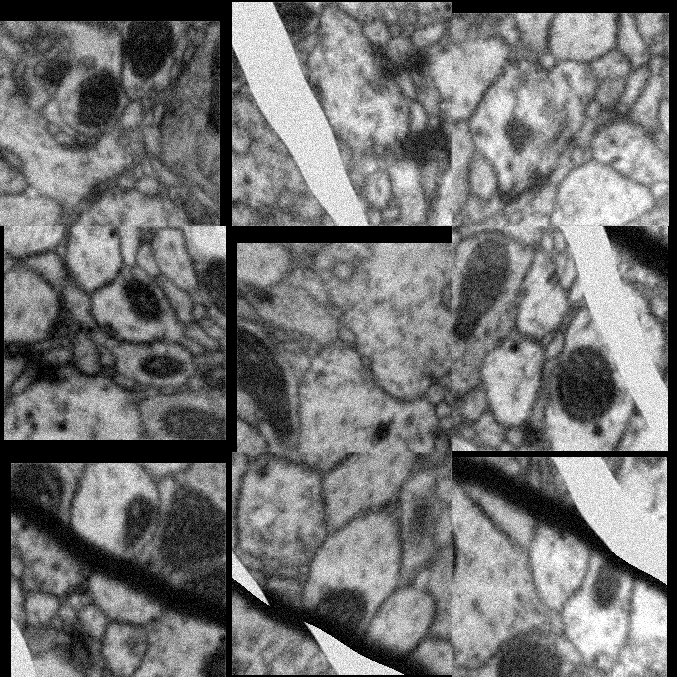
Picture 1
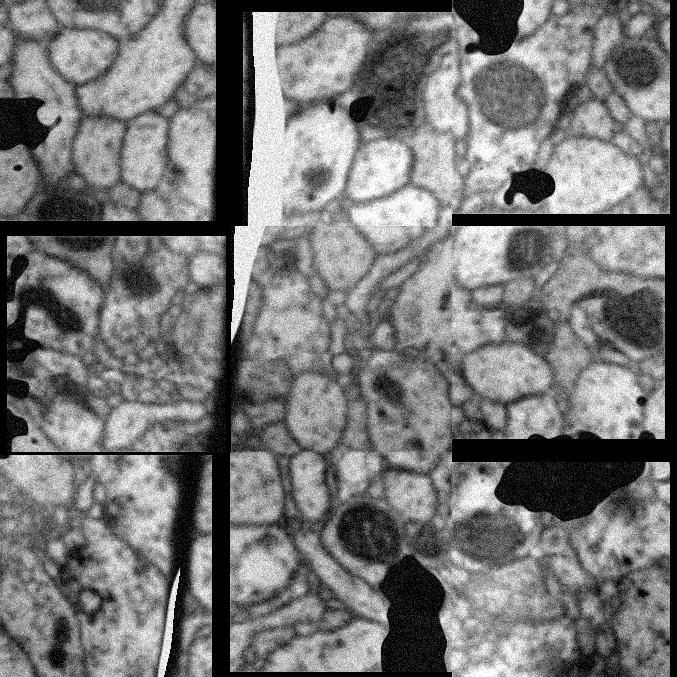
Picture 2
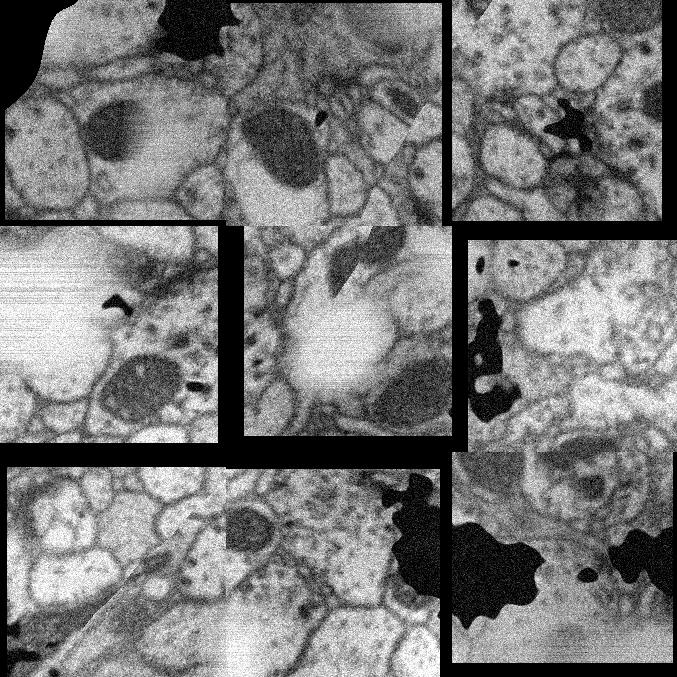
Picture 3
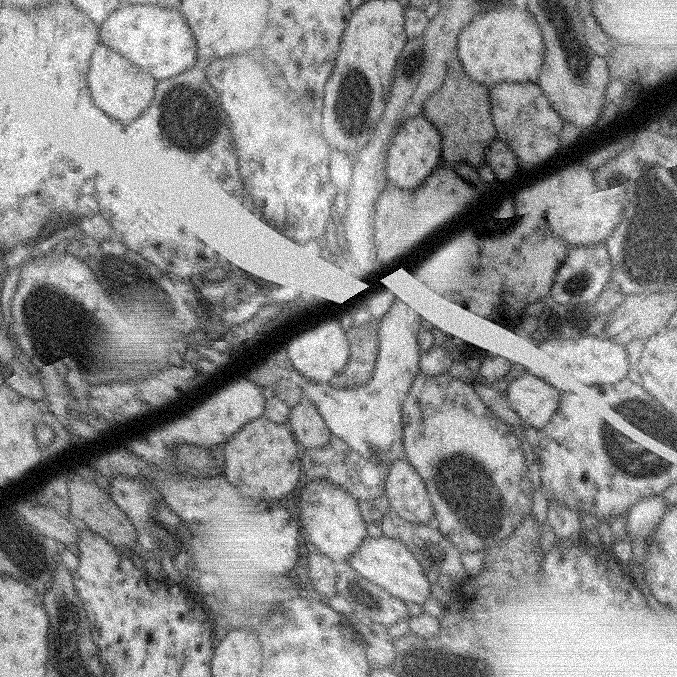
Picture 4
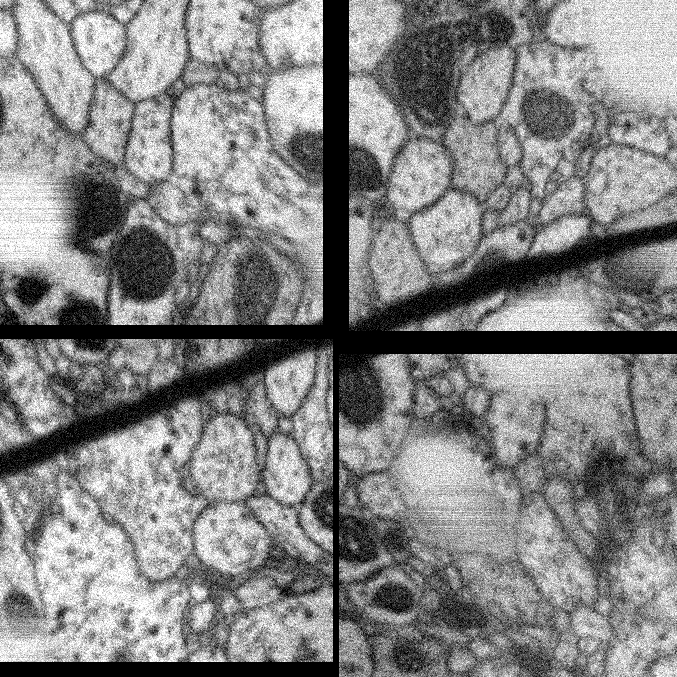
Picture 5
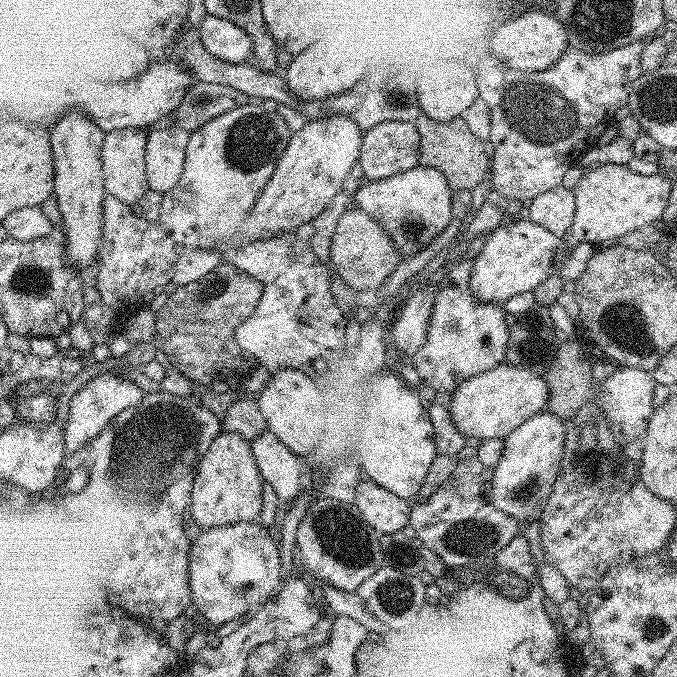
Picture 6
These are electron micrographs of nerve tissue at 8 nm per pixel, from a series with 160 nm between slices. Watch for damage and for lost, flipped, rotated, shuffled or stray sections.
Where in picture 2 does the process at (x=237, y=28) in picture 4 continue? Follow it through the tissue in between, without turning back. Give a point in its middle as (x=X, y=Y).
(x=152, y=65)

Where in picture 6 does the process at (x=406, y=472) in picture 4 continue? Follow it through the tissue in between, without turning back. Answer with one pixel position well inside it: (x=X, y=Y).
(x=385, y=511)

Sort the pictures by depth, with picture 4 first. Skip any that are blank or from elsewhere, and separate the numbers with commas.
4, 3, 1, 5, 2, 6

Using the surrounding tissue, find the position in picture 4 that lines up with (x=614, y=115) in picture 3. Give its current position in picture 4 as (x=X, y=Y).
(x=190, y=636)

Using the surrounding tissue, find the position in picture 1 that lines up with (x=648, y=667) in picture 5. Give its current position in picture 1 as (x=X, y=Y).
(x=439, y=202)

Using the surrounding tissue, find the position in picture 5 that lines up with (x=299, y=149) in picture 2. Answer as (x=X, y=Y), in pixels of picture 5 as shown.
(x=287, y=129)

